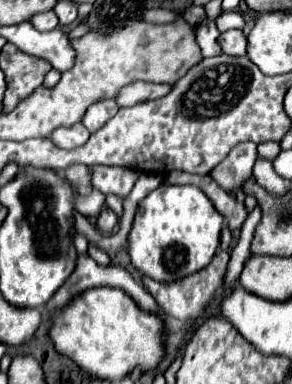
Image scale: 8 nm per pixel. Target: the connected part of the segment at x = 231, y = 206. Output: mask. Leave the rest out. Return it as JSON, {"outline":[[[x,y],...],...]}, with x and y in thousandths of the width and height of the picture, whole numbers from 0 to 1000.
{"outline":[[[599,445],[572,456],[572,477],[586,482],[668,482],[682,487],[736,534],[736,544],[777,570],[777,591],[791,602],[825,596],[832,576],[846,570],[846,549],[832,523],[818,523],[798,503],[757,492],[716,456],[654,456],[627,445]]]}

